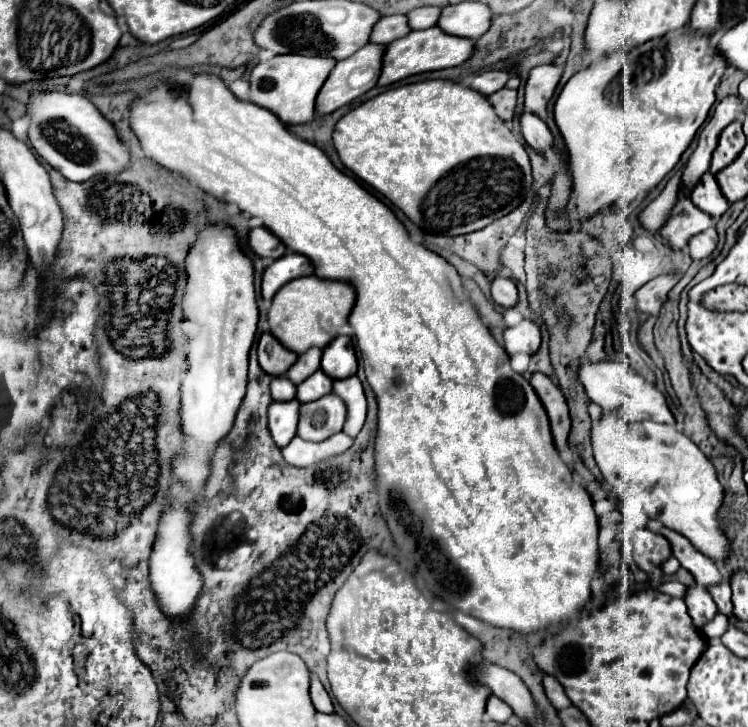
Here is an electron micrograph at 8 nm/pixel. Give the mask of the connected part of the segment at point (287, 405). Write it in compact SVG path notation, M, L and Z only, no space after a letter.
M298 400L272 402L270 404L270 408L268 408L268 428L272 432L276 446L284 448L296 436L298 408L300 408Z

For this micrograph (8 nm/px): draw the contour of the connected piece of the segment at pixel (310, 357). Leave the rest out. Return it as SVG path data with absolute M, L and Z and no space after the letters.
M310 348L308 352L304 352L304 354L298 356L294 368L290 368L290 372L286 372L286 376L294 384L300 384L310 374L314 374L316 370L320 370L320 358L322 358L322 350L320 348Z

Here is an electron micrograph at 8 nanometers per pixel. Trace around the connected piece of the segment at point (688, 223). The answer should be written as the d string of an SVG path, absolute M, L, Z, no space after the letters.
M676 196L676 204L670 208L664 226L656 232L666 246L682 250L688 244L688 238L714 226L716 220L698 210L690 196Z

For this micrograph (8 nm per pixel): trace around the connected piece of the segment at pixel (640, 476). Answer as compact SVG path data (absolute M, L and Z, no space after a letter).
M618 412L604 414L592 428L592 446L596 464L608 482L606 464L636 464L638 468L624 468L622 482L634 482L636 486L646 480L646 468L650 474L650 488L644 490L642 500L650 518L660 520L666 528L686 536L698 552L716 560L716 564L730 558L730 538L718 522L718 512L724 506L726 490L716 478L712 460L696 448L696 444L682 432L668 424L656 422L624 422Z

